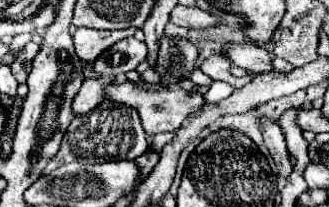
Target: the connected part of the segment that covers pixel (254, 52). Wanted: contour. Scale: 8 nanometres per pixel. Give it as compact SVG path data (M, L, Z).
M226 45L224 53L228 55L228 59L238 65L244 67L246 71L252 71L254 75L262 73L262 71L272 71L272 57L266 49L256 47L256 45Z

